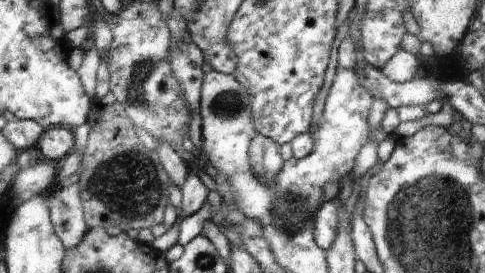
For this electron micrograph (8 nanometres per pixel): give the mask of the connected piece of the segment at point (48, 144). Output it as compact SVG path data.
M65 127L44 129L36 145L40 156L54 162L62 161L64 157L72 153L75 147L72 130Z

